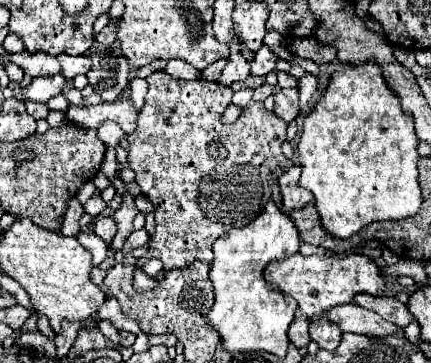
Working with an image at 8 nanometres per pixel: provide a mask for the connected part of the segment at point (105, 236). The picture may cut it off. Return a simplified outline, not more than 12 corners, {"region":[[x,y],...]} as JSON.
{"region":[[99,217],[93,233],[111,245],[117,225],[113,217]]}

